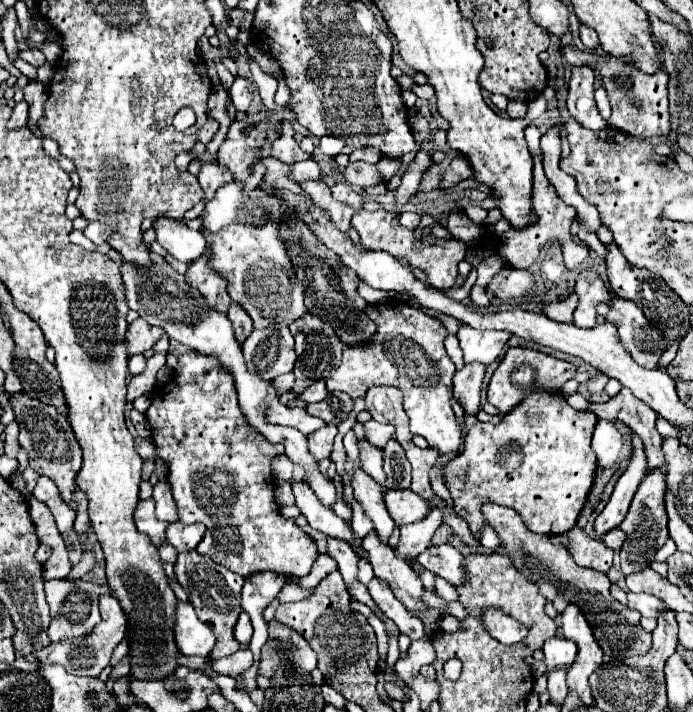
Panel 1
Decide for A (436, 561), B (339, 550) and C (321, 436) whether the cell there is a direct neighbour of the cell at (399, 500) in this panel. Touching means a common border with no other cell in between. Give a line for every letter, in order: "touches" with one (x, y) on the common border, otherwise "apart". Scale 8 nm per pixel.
A: apart
B: apart
C: apart

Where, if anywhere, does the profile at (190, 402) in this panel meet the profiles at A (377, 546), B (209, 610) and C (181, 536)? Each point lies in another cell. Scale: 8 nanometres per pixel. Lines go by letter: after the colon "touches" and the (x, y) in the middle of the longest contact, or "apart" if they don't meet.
A: apart
B: touches (219, 564)
C: touches (195, 523)

